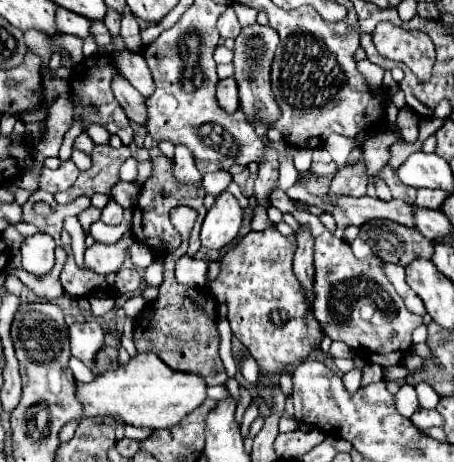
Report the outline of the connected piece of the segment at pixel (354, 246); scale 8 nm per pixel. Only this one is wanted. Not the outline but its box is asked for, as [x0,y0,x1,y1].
[350,238,372,258]

